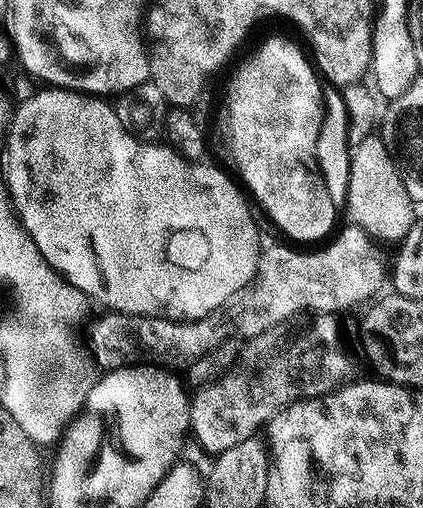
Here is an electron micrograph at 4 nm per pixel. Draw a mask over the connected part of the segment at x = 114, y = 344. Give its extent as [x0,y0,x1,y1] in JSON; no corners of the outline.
[85,222,388,370]

